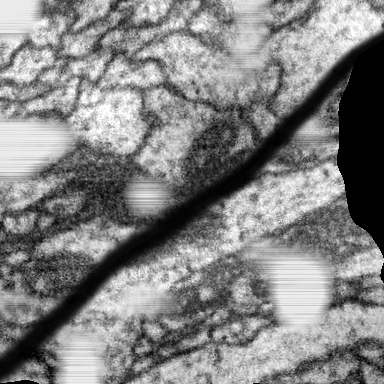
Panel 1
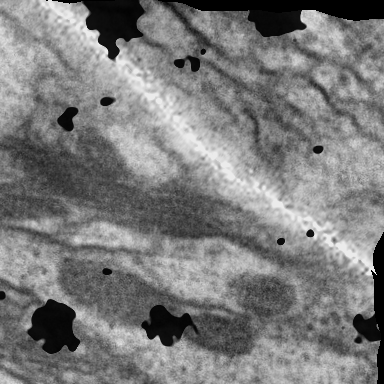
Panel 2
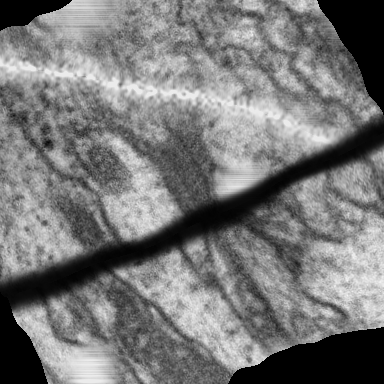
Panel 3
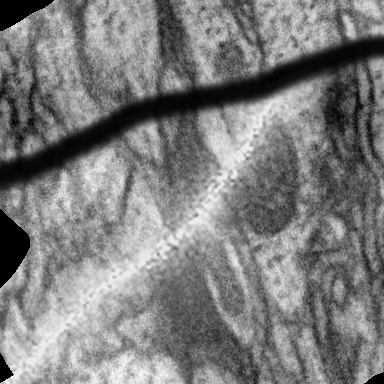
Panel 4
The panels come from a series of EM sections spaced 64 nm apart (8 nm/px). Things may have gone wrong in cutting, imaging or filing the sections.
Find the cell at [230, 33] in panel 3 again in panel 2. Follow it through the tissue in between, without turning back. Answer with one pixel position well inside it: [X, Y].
[306, 99]

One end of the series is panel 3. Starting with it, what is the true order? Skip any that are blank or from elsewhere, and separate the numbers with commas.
3, 1, 2, 4

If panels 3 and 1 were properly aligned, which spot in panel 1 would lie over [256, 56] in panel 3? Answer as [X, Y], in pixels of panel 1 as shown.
[51, 66]

